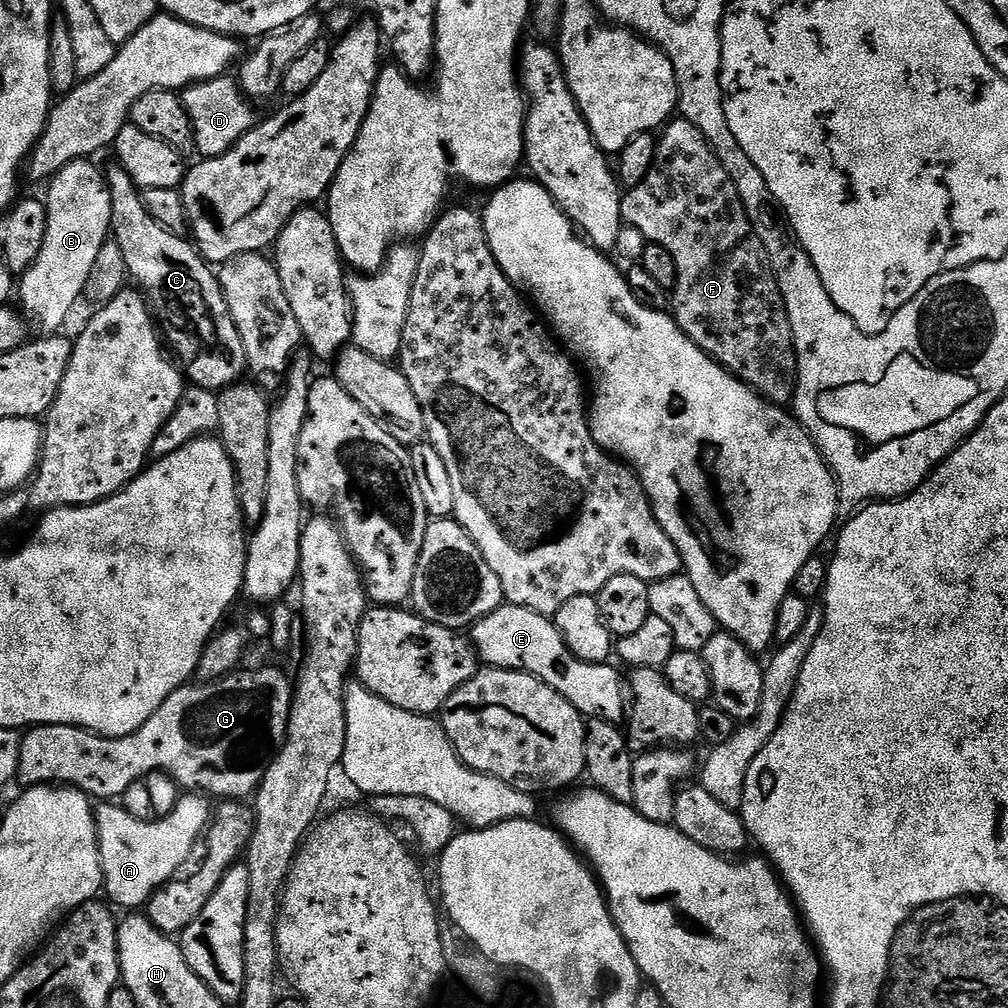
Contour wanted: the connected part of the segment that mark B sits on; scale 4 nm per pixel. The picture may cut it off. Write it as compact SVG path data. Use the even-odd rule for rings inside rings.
M91 159L75 160L62 166L62 170L47 181L46 238L38 258L34 258L34 266L18 280L19 307L44 334L56 334L63 329L60 327L82 300L86 280L103 244L110 240L110 190L105 173L101 169L99 172L92 163Z

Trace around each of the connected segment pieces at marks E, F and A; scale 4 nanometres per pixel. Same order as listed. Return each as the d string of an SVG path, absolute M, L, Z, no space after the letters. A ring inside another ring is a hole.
M507 602L500 605L498 610L494 610L486 618L482 618L478 623L472 625L470 629L470 643L476 649L476 655L485 665L493 668L509 668L511 672L529 672L532 676L537 676L546 686L550 686L574 710L578 710L581 716L588 720L605 720L611 724L620 724L626 716L626 680L619 667L611 668L611 663L588 664L580 660L566 646L562 634L556 628L555 619L549 618L535 612L529 608L520 608L516 604Z
M673 118L664 125L646 178L623 193L620 219L627 227L629 224L637 228L647 243L670 250L676 271L676 287L670 292L670 315L676 325L711 360L718 361L759 396L771 404L791 405L796 395L796 347L788 308L776 285L766 250L758 234L754 234L754 226L730 174L726 174L722 162L694 122Z
M184 794L174 810L169 816L161 816L153 820L143 820L134 818L119 803L104 802L95 809L96 814L96 833L98 834L98 846L100 847L100 861L104 871L103 891L108 892L107 899L113 905L121 904L124 910L140 910L147 905L148 899L157 888L168 883L177 875L176 872L192 856L192 851L197 851L198 841L205 835L210 823L210 804L209 801L200 794Z

